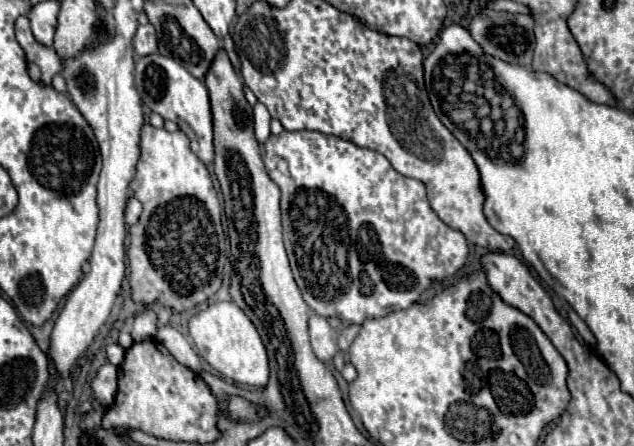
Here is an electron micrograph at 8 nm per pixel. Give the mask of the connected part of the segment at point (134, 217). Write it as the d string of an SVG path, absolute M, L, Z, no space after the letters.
M131 197L131 203L127 203L127 225L135 225L141 217L141 211L143 211L141 203L135 197Z

